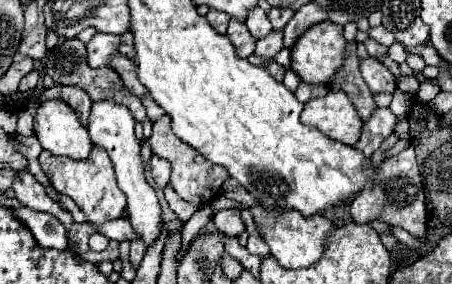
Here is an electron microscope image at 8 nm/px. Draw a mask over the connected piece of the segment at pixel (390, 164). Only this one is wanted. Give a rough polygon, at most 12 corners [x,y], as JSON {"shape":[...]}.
{"shape":[[412,146],[380,164],[350,204],[358,224],[382,220],[426,236]]}

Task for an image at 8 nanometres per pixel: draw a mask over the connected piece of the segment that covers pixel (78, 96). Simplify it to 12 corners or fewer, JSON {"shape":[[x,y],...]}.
{"shape":[[52,86],[40,100],[66,102],[86,126],[92,100],[74,86]]}

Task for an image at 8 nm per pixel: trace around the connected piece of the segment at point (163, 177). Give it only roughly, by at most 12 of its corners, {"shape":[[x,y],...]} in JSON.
{"shape":[[158,156],[150,160],[150,172],[164,188],[170,182],[170,162]]}

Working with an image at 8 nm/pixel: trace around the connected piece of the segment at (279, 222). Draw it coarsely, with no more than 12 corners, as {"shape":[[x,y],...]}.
{"shape":[[252,206],[252,218],[284,268],[322,258],[334,224],[296,210]]}

